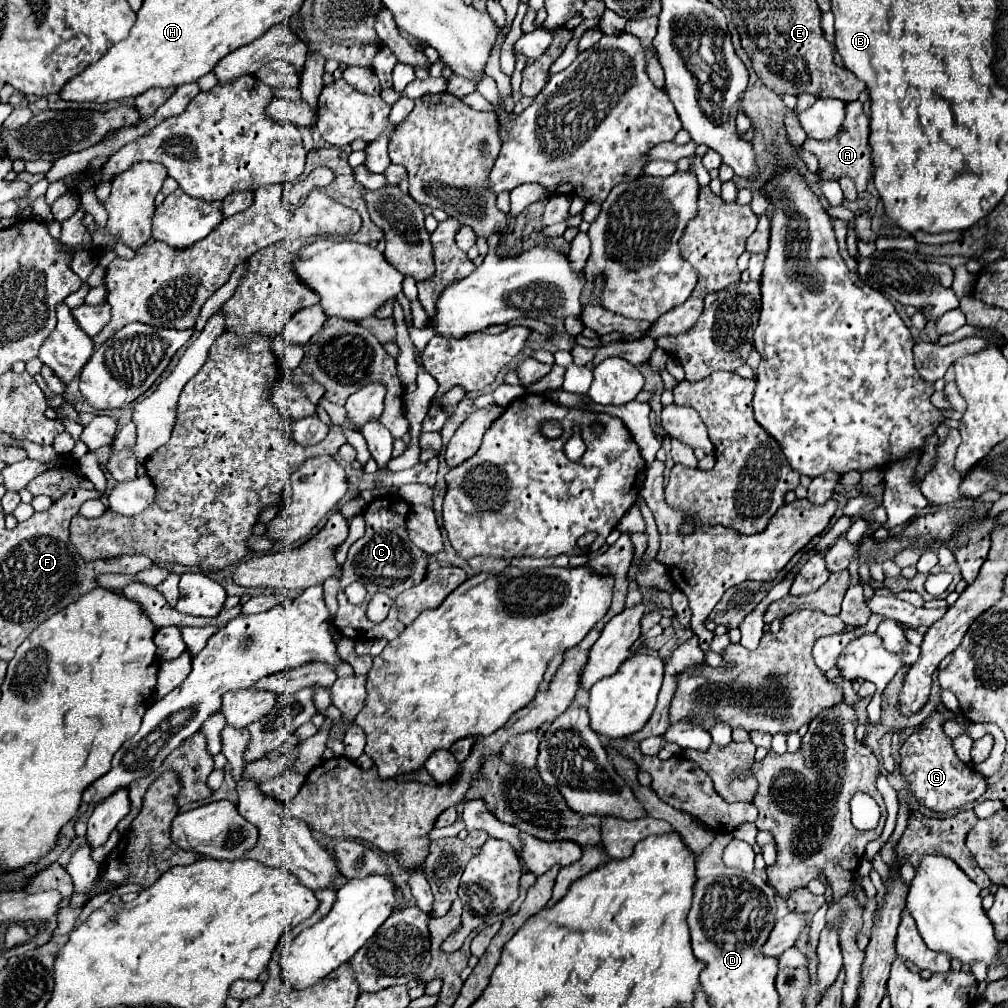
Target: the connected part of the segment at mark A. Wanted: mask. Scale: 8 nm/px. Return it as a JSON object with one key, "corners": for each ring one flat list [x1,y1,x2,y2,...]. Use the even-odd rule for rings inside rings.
{"corners":[[854,100,852,104,846,104,848,116,840,128,840,132,830,138,830,140,812,140,808,138,804,142,804,150,810,150,812,154,816,154,820,168,818,168,818,176,822,180,838,180,842,176,850,176,856,184,858,192,866,190,866,182,872,174,872,150,870,150,870,120,868,116,862,112,862,104,860,100]]}

